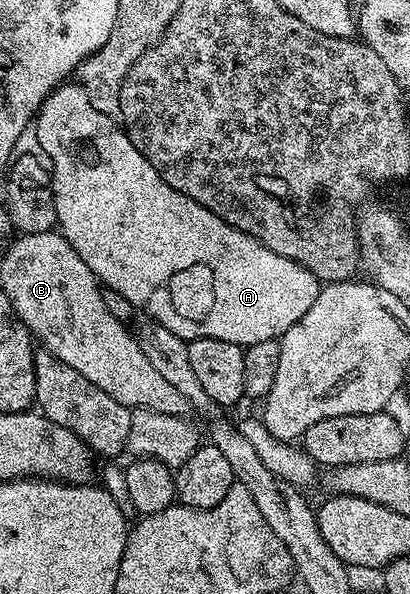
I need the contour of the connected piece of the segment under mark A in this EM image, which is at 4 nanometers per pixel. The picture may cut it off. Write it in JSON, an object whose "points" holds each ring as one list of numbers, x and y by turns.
{"points":[[66,82,55,89,46,100,41,101,41,110,35,120,35,129,37,128,38,134,41,135,41,148,49,155,48,163,51,165,57,215,56,227,61,235,67,238,67,242,71,242,75,254,79,254,79,258,87,262,87,270,91,270,91,274,95,274,102,285,123,294,134,309,145,308,146,314,149,315,146,317,150,321,163,325,186,342,199,338,219,338,223,342,248,346,255,342,277,340,287,330,291,330,291,326,295,326,295,322,299,322,299,318,303,318,307,310,311,310,311,302,315,302,315,298,321,293,322,285,307,269,275,254,275,250,267,250,267,246,260,244,248,232,241,232,235,226,223,222,214,212,199,206,199,202,187,198,187,194,167,186,167,182,163,182,163,178,155,170,155,166,151,166,151,162,143,158,139,150,135,150,124,127,114,117,99,114,99,110,90,106,87,90,81,87,80,83]]}

